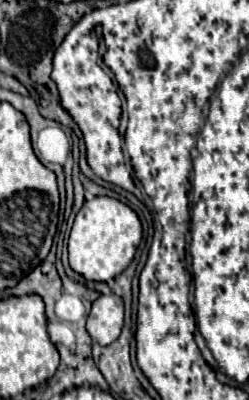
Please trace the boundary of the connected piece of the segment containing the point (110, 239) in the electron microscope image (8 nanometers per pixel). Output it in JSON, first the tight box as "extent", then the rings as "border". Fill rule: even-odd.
{"extent":[69,196,141,282],"border":[[[107,196],[91,198],[77,212],[69,234],[69,266],[85,280],[109,282],[133,262],[141,232],[141,222],[129,206]]]}

